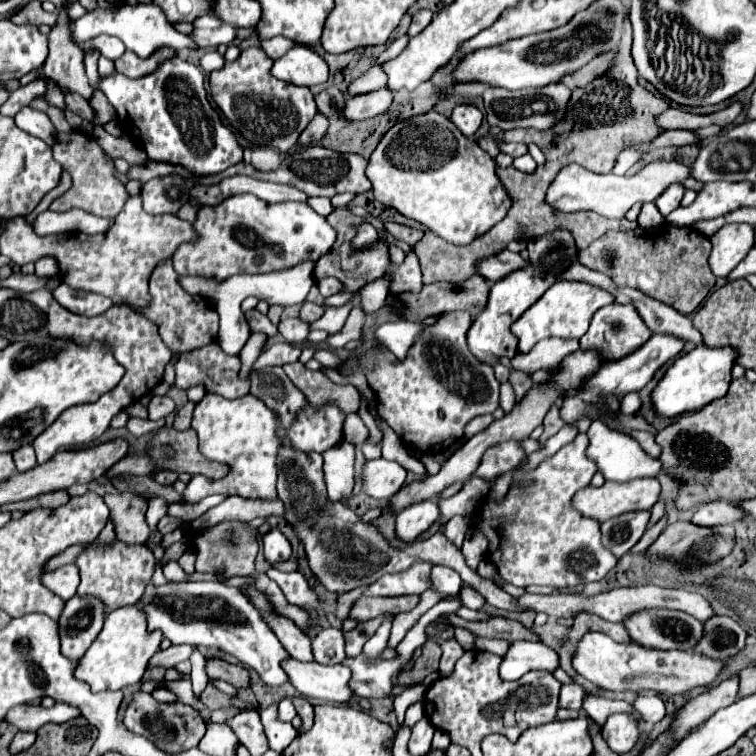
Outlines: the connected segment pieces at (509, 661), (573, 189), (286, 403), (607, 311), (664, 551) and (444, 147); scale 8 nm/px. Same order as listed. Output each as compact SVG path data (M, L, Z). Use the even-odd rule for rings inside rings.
M515 641L505 653L499 673L503 681L515 681L535 669L555 671L559 667L559 655L551 647L537 641Z
M653 161L645 165L633 177L617 177L613 173L599 175L593 171L583 169L581 165L567 165L559 171L555 181L549 185L547 201L549 205L573 213L573 211L597 211L605 217L623 217L635 203L649 203L657 201L657 197L673 183L683 183L691 177L691 167L683 165L681 161Z
M267 367L263 369L263 373L253 371L249 375L249 381L249 393L281 413L283 425L289 425L295 413L305 407L305 395L293 385L293 381L283 373L281 367Z
M607 305L601 307L589 325L589 331L585 333L585 337L581 337L581 349L599 349L603 353L603 361L611 361L611 359L621 359L625 357L625 353L637 349L637 345L643 345L645 339L651 337L649 327L643 323L641 315L637 313L637 309L633 305Z
M677 521L677 523L669 523L663 529L657 541L645 551L645 559L649 563L655 563L655 559L671 561L683 569L691 569L727 557L733 551L733 547L735 547L735 529L731 525L703 527L703 525L695 525L693 521Z
M435 111L395 123L383 135L379 147L373 151L367 177L373 183L373 193L377 201L395 207L409 219L423 223L427 229L453 245L467 245L475 237L487 233L507 215L513 203L509 191L495 171L495 159L487 151L483 151L477 141L465 137L447 117Z

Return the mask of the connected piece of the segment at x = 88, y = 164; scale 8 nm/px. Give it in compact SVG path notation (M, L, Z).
M81 131L69 135L61 133L57 145L53 147L53 157L57 163L61 163L65 171L71 173L73 187L51 203L51 211L67 211L71 207L79 207L98 217L116 217L119 214L129 195L125 191L125 185L113 177L113 163L105 161L103 149L97 145L93 137Z

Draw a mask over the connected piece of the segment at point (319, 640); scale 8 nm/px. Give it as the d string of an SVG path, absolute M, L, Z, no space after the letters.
M329 627L323 629L315 639L313 639L313 655L317 663L325 665L335 665L345 659L345 635L341 629Z

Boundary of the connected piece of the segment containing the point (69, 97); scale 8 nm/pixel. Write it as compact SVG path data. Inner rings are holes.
M65 93L65 101L67 101L67 107L69 111L77 113L81 119L87 119L87 121L93 121L95 119L95 111L93 107L87 103L85 97L77 95L77 93Z

